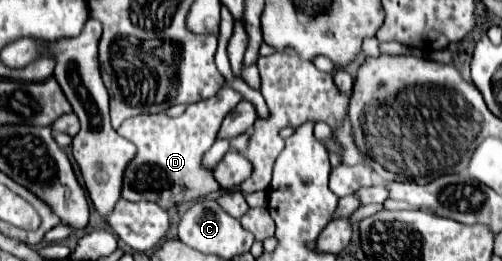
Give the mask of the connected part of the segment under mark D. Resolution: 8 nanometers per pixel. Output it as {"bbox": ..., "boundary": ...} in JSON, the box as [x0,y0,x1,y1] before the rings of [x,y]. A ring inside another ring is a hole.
{"bbox":[117,86,243,208],"boundary":[[[223,86],[213,98],[189,104],[187,110],[177,118],[171,118],[167,114],[141,114],[125,120],[117,132],[137,146],[137,156],[125,172],[123,198],[129,202],[149,200],[161,204],[163,208],[169,208],[181,202],[195,202],[223,192],[213,172],[203,166],[203,154],[217,140],[223,118],[241,100],[243,96],[237,90]]]}

